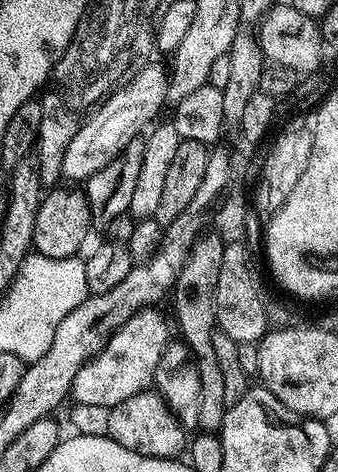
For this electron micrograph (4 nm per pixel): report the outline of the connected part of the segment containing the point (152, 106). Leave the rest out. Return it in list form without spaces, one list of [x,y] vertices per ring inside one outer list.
[[[145,63],[135,69],[85,119],[78,130],[78,134],[74,134],[74,138],[70,138],[70,146],[66,146],[66,150],[62,154],[62,166],[60,167],[61,177],[65,181],[76,182],[72,180],[80,180],[80,182],[87,182],[91,176],[98,174],[98,170],[102,170],[102,166],[114,162],[114,158],[120,156],[122,149],[131,140],[137,139],[157,119],[155,116],[160,107],[166,104],[168,76],[165,65],[163,68],[160,64],[152,63]]]

